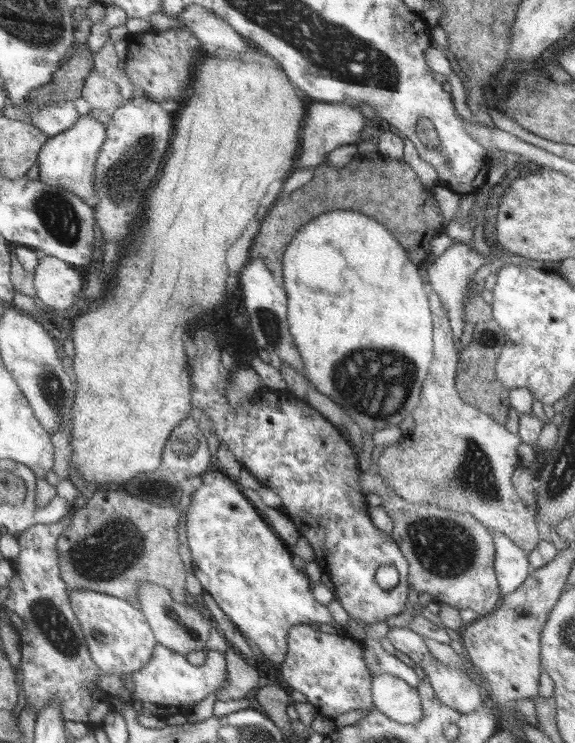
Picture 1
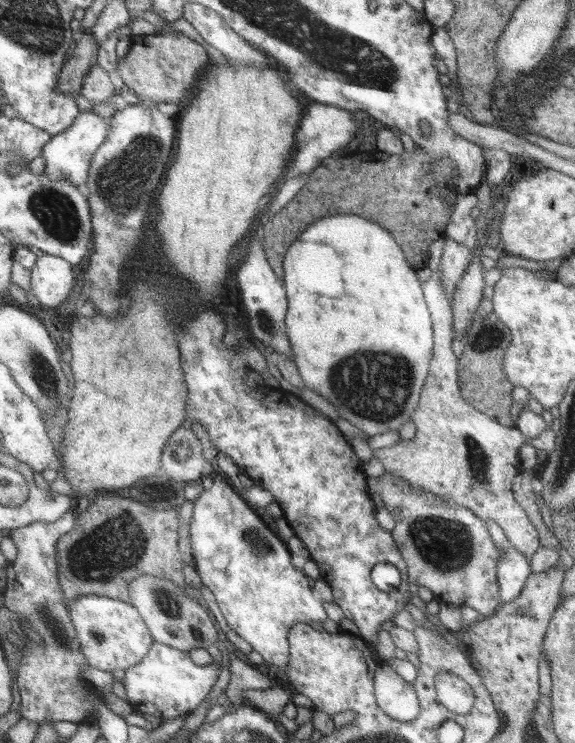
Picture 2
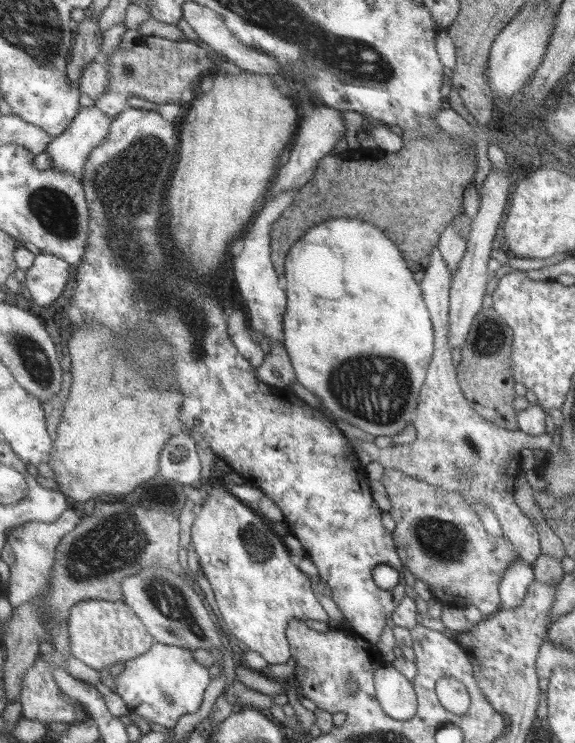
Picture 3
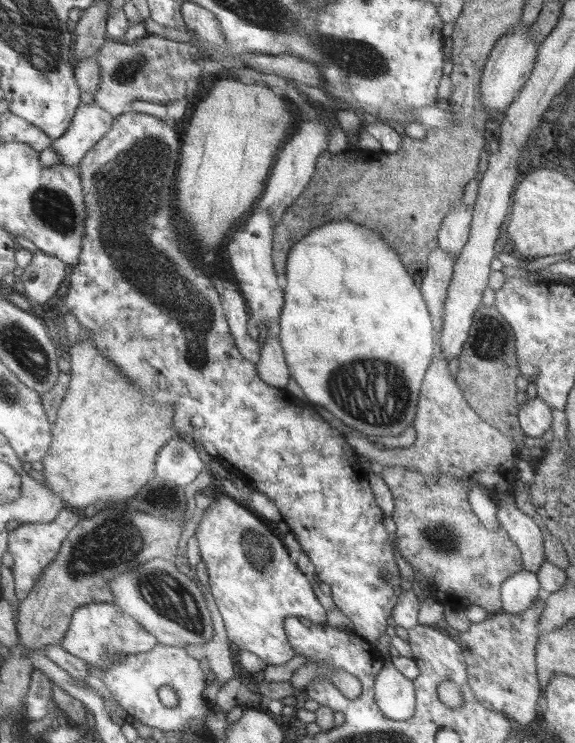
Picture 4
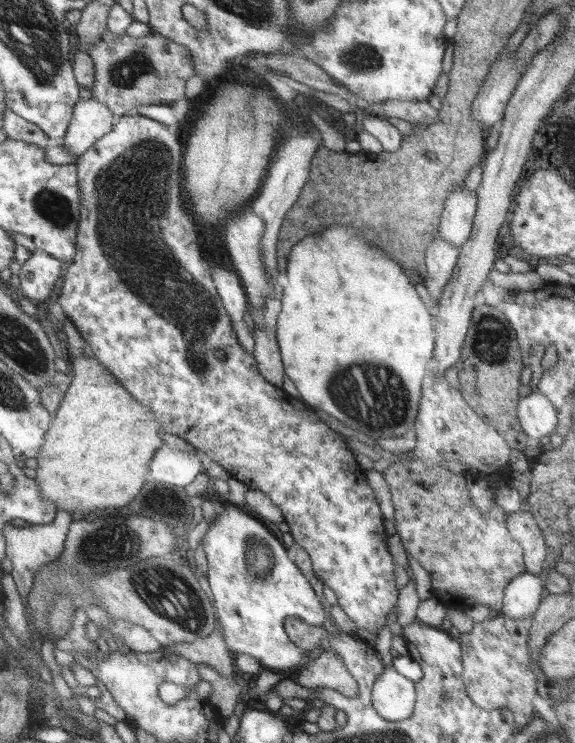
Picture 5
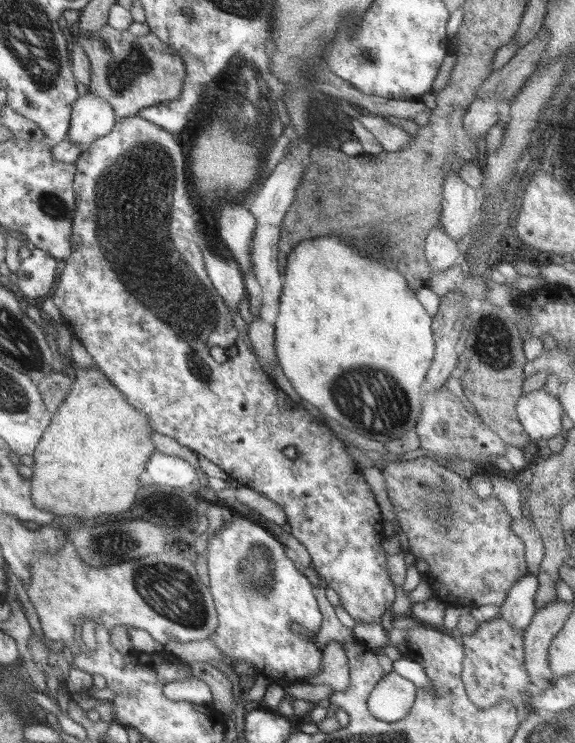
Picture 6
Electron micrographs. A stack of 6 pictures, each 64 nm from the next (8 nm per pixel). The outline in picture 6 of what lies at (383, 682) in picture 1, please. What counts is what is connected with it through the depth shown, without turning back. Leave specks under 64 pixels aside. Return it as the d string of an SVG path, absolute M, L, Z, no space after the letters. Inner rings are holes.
M392 670L382 676L370 693L368 712L382 722L399 722L409 716L414 698L416 685L413 681Z

